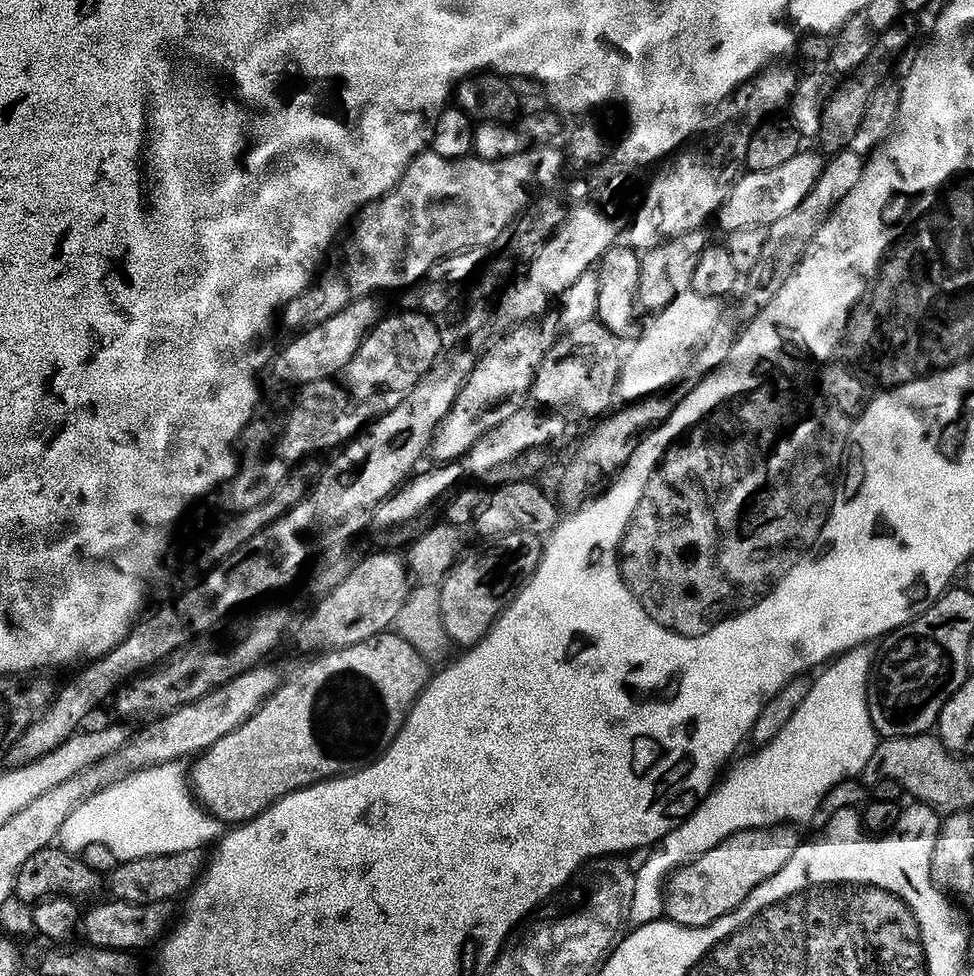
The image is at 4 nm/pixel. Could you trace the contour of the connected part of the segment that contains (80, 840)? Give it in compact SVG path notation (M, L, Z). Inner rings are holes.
M173 762L138 769L81 801L60 826L61 848L78 854L80 850L101 844L121 862L211 845L221 835L221 821L209 816L194 799L182 765Z

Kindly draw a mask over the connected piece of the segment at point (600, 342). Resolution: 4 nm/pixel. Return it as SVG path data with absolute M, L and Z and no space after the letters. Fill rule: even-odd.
M595 318L567 329L563 334L565 336L557 344L555 341L545 351L542 362L531 373L531 399L545 404L540 406L548 410L573 408L584 416L599 417L609 411L608 403L614 400L616 375L620 372L622 359L621 341Z

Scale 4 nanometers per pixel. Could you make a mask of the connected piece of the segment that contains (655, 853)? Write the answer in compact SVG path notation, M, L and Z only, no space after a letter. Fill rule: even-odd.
M861 646L843 652L831 661L819 673L821 676L812 680L812 688L806 694L802 706L794 710L790 722L782 726L777 736L770 743L757 747L756 753L746 757L737 768L729 767L728 777L726 772L723 779L697 804L695 812L691 812L677 828L667 832L662 839L647 849L648 857L641 862L640 868L638 864L635 869L634 898L630 898L628 911L628 924L632 928L641 928L664 916L666 881L677 868L688 864L695 856L706 854L706 850L710 850L735 832L747 828L784 826L789 822L796 822L792 820L810 819L815 814L816 807L823 802L824 795L835 784L840 784L851 776L859 777L863 773L866 762L870 762L870 754L874 754L878 743L868 713L868 674L872 670L873 655L871 647Z

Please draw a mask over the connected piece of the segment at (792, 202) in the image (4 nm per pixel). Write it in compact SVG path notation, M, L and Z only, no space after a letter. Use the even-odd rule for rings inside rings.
M798 151L794 158L782 162L782 166L774 166L774 170L745 171L738 177L719 210L718 221L724 227L723 231L730 233L742 228L767 226L778 222L778 218L783 218L789 210L794 210L794 206L798 206L798 202L810 194L810 186L814 186L818 174L824 169L825 157L816 152Z

